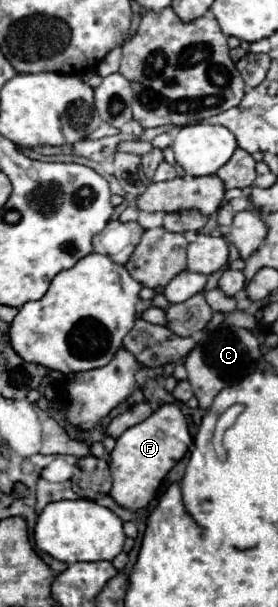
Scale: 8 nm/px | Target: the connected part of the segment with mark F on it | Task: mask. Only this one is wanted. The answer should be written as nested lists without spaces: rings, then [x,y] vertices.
[[[175,403],[161,405],[151,417],[147,417],[135,427],[129,427],[117,439],[109,461],[109,469],[113,475],[113,489],[109,495],[127,511],[147,507],[167,473],[183,459],[191,443],[193,441],[183,411]]]

